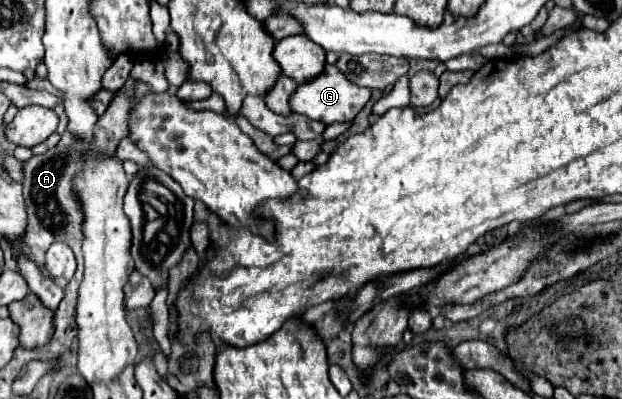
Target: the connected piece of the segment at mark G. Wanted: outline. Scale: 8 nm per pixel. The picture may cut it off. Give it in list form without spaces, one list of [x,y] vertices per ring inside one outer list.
[[[325,65],[325,71],[319,77],[297,87],[289,105],[295,113],[301,113],[301,115],[307,115],[309,119],[331,125],[335,121],[353,121],[357,117],[357,113],[365,107],[369,97],[371,97],[369,89],[353,85],[345,75],[339,73],[339,69],[335,65]]]

